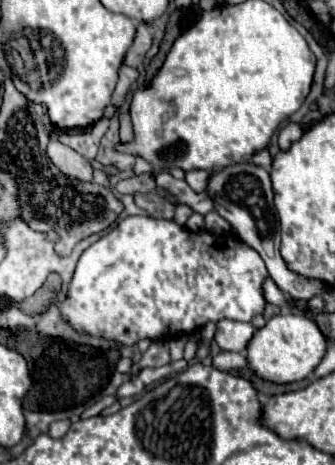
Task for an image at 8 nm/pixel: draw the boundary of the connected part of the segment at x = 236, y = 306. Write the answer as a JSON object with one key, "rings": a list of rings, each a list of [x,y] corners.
{"rings":[[[129,216],[125,220],[121,220],[111,232],[107,232],[103,238],[99,238],[95,244],[91,244],[79,258],[75,274],[69,282],[67,294],[57,300],[59,312],[61,316],[79,332],[79,334],[87,334],[87,336],[107,336],[107,340],[113,340],[121,346],[133,346],[143,338],[149,338],[153,342],[159,340],[171,340],[171,338],[179,338],[183,334],[191,336],[197,330],[201,330],[207,322],[219,322],[223,318],[229,320],[239,320],[239,322],[251,322],[253,316],[263,314],[265,308],[265,296],[263,296],[263,282],[269,278],[267,266],[263,264],[263,258],[245,242],[241,242],[235,236],[213,236],[209,232],[191,232],[185,226],[179,226],[173,220],[161,220],[161,218],[153,218],[153,216]]]}

